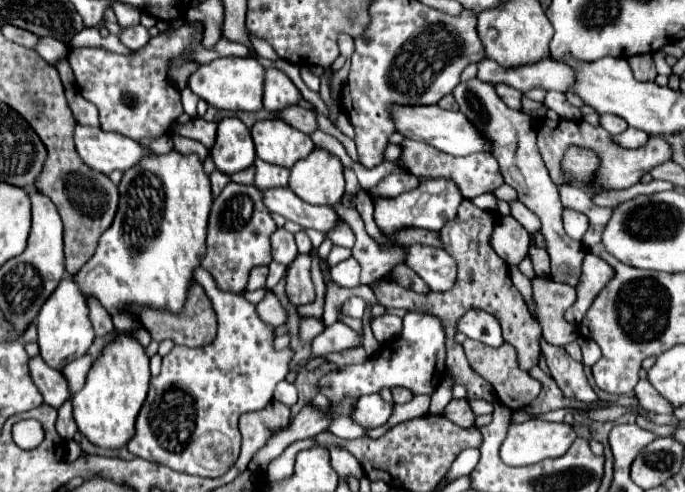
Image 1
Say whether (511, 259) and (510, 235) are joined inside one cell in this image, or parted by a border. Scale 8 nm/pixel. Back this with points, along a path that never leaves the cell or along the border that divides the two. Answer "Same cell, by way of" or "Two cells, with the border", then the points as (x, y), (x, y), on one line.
Same cell, by way of (509, 247)

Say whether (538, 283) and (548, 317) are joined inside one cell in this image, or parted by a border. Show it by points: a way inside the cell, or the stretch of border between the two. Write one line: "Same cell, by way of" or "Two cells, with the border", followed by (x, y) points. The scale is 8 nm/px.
Same cell, by way of (542, 300)

